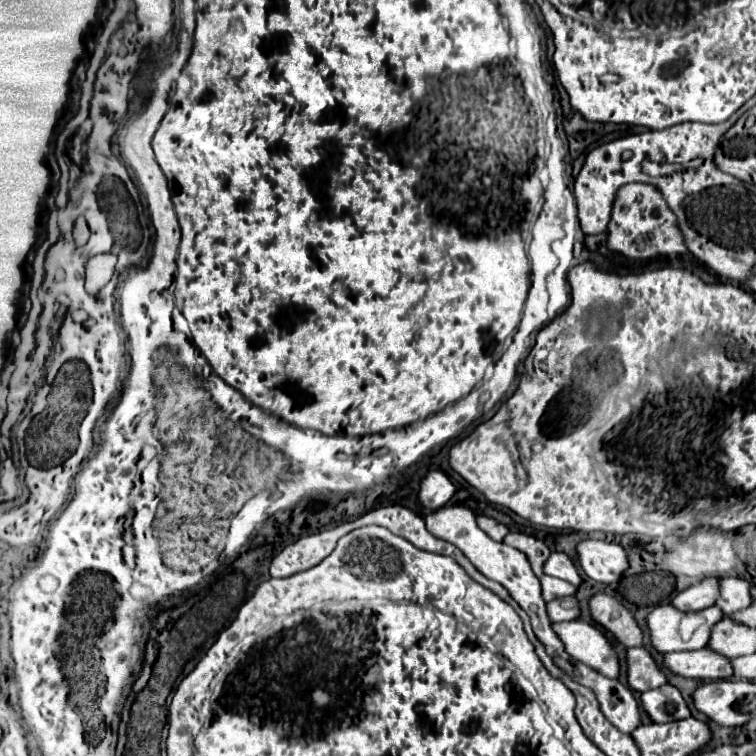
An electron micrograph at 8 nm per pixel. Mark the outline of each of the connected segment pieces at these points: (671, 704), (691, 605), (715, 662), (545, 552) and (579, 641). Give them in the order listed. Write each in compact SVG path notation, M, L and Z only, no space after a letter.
M662 685L650 691L644 691L640 695L640 707L648 713L648 717L654 723L668 723L686 719L690 715L690 709L686 701L682 699L680 691L672 685Z
M710 577L710 579L702 579L698 585L692 585L684 591L680 591L672 599L672 605L684 613L686 611L700 611L700 609L714 605L716 597L718 597L718 579Z
M708 647L698 651L680 651L668 653L662 657L664 669L680 677L692 679L728 679L734 675L730 659L710 651Z
M508 533L504 537L504 543L522 551L528 557L528 563L532 565L532 571L536 573L536 577L542 577L542 565L550 555L550 549L536 537L532 535L524 535L524 533Z
M576 619L568 623L554 623L554 629L560 641L564 643L566 653L574 661L588 665L604 677L618 677L618 657L612 649L610 639L602 631L598 631L596 625Z

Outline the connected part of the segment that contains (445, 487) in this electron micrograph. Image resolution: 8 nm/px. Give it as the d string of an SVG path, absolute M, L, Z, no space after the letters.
M430 471L420 481L418 501L420 501L422 507L426 507L430 511L436 511L450 501L454 491L456 491L456 487L450 483L450 479L442 471Z

